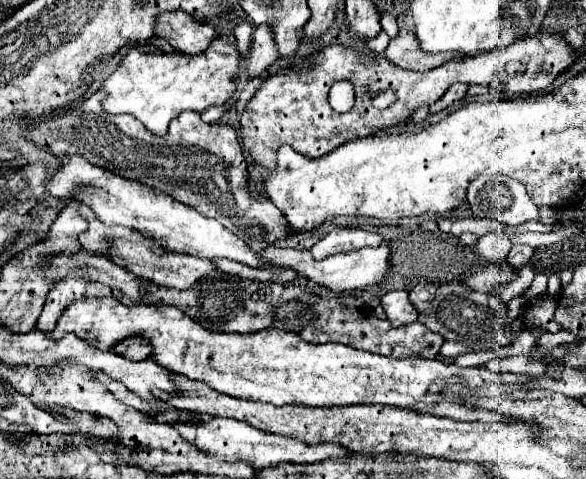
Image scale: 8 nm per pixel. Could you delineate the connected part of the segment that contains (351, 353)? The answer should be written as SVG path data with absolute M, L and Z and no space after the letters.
M115 296L81 298L69 304L57 318L53 330L45 336L59 340L73 332L89 346L113 350L115 344L141 336L151 344L151 360L179 372L187 378L201 380L207 386L235 398L271 402L275 406L301 404L309 408L335 408L357 404L379 404L421 414L445 416L471 422L499 422L505 416L491 410L467 410L461 398L439 398L439 390L451 382L463 382L467 388L499 382L499 374L489 368L459 368L441 360L423 358L385 358L345 344L311 344L297 338L295 332L269 328L253 334L211 332L191 320L175 306L157 304L123 304Z

